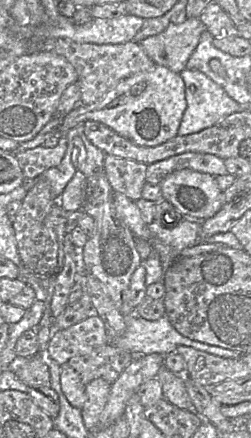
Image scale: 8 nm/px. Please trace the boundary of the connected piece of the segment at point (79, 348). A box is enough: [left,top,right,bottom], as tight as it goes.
[47,315,110,365]

